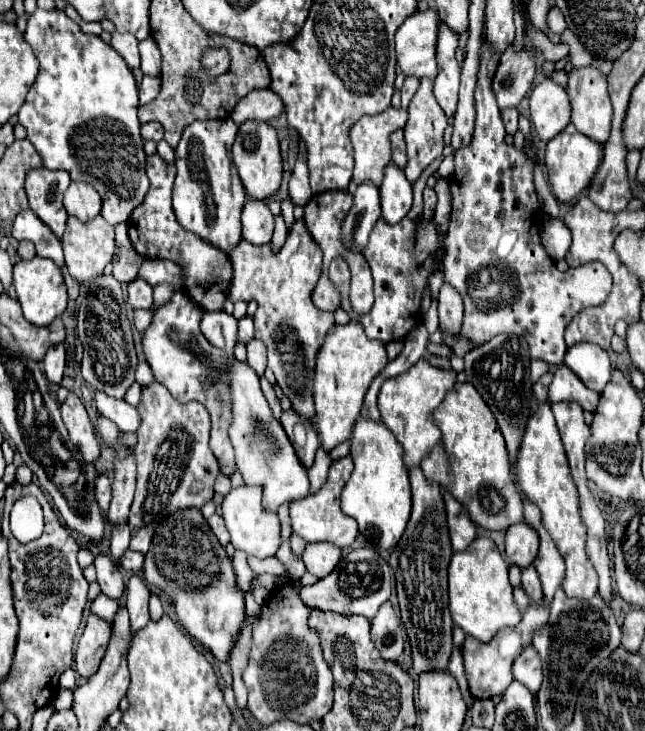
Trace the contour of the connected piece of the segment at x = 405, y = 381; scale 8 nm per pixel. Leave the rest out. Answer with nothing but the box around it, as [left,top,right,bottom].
[378,359,456,469]

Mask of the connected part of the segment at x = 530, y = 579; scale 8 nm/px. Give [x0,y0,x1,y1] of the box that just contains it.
[522,567,542,603]

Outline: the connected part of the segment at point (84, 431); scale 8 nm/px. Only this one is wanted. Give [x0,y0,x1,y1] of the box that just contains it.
[60,393,100,461]

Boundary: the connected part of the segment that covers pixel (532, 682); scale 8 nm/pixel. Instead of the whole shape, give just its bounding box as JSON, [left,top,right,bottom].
[512,647,542,693]

